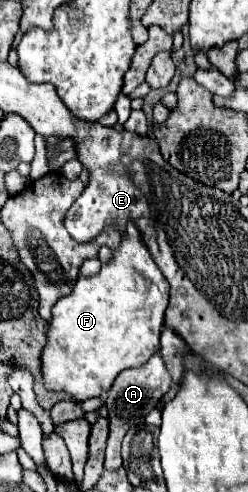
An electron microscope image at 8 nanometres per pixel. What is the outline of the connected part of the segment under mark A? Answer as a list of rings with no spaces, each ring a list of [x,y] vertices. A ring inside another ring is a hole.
[[[155,354],[147,364],[139,368],[131,368],[121,372],[111,390],[107,392],[105,408],[109,412],[109,438],[107,438],[107,454],[105,454],[105,468],[117,470],[121,466],[121,440],[127,434],[131,426],[137,426],[143,422],[143,418],[157,406],[157,402],[169,392],[171,388],[171,376],[161,360],[159,354]]]

